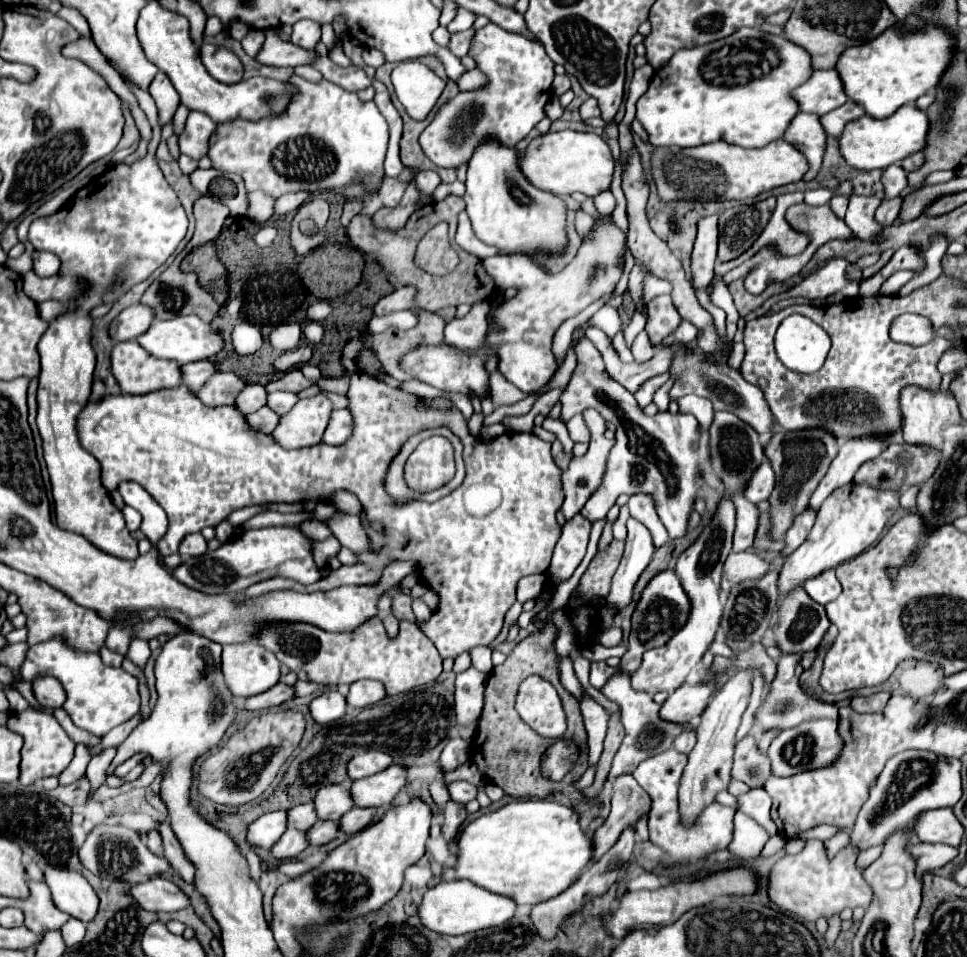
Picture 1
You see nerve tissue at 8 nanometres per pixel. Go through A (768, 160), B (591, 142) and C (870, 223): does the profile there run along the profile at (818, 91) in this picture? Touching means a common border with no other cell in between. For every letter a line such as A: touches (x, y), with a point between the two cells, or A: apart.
A: apart
B: apart
C: apart

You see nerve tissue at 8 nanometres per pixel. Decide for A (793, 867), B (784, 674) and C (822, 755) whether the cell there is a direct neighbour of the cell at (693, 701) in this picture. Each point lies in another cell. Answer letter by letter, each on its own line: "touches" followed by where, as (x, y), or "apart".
A: apart
B: apart
C: apart

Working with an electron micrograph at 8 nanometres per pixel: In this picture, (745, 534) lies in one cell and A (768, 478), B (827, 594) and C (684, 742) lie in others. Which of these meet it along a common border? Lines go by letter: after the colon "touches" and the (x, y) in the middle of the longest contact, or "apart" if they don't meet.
A: touches (749, 499)
B: apart
C: apart

